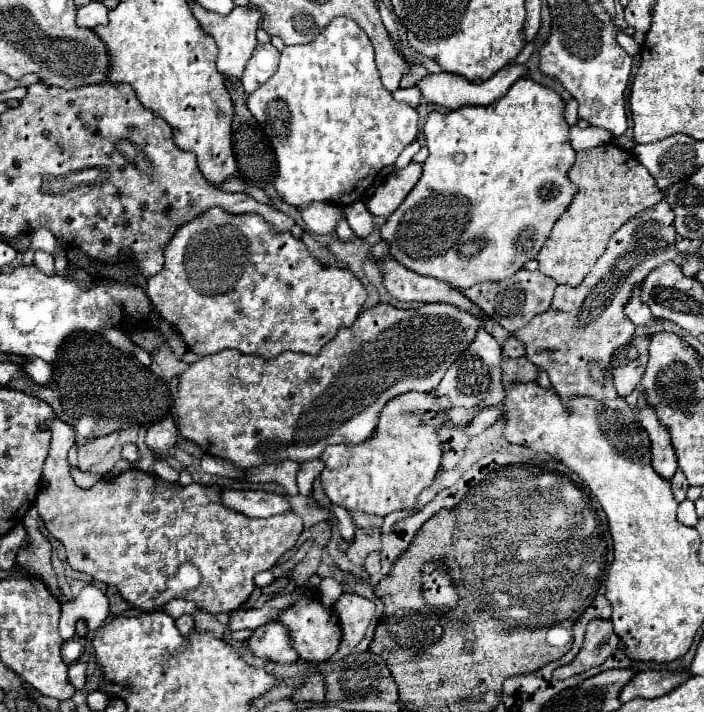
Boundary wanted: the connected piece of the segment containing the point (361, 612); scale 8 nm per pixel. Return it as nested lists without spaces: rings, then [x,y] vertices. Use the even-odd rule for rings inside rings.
[[[343,592],[335,602],[335,614],[339,618],[343,636],[337,652],[326,663],[342,660],[363,639],[365,630],[375,614],[375,604],[361,596]]]

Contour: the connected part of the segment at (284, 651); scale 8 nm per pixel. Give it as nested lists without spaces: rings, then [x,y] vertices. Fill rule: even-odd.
[[[267,622],[259,626],[249,638],[249,650],[263,660],[291,664],[299,658],[291,644],[289,630],[281,622]]]

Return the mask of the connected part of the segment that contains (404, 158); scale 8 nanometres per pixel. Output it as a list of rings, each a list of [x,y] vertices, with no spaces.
[[[415,140],[413,144],[409,144],[403,152],[401,152],[401,156],[397,158],[397,162],[395,162],[395,168],[405,168],[409,162],[411,162],[411,158],[413,158],[413,154],[419,150],[421,146],[419,146],[419,142]]]

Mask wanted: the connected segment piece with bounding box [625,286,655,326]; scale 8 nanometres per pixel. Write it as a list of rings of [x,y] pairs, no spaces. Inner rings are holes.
[[[635,286],[635,288],[633,288],[631,300],[629,300],[629,304],[625,306],[625,314],[627,314],[627,318],[629,318],[635,326],[653,324],[655,318],[653,318],[653,314],[651,314],[649,306],[639,300],[639,288],[641,288],[641,286]]]

